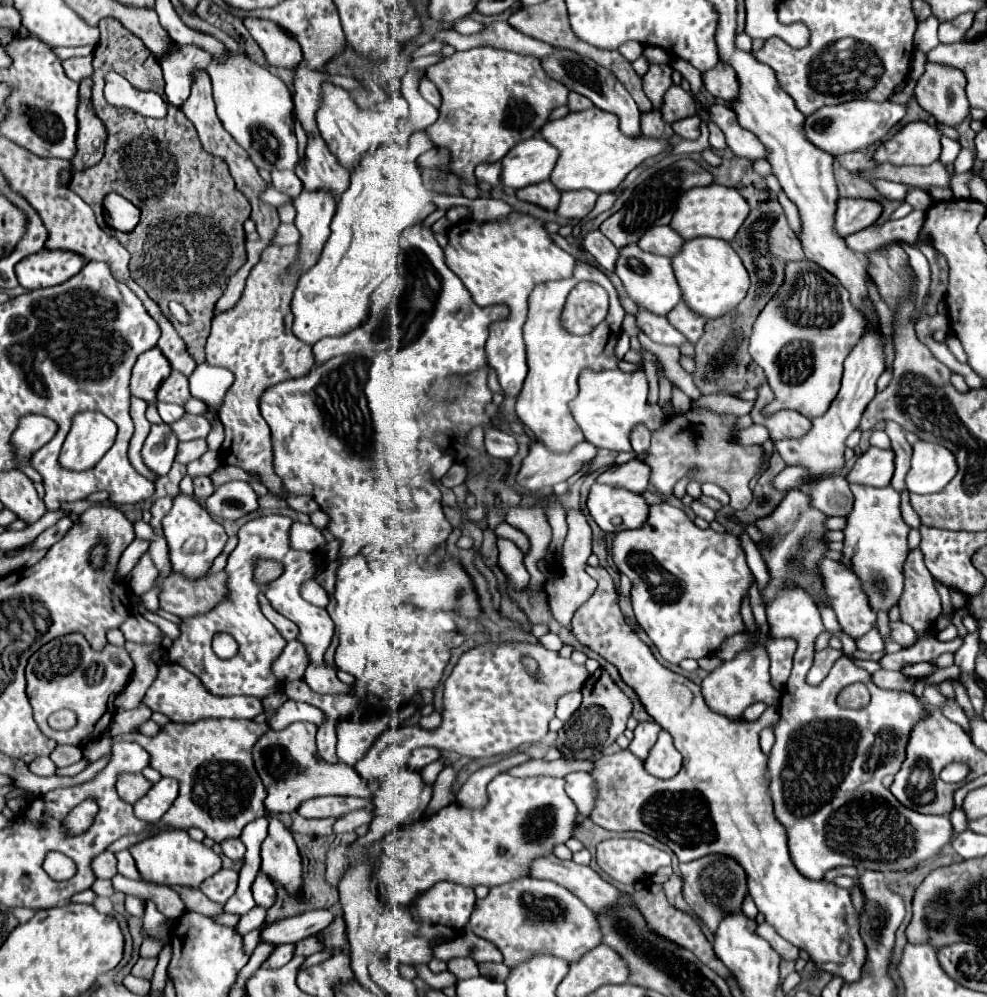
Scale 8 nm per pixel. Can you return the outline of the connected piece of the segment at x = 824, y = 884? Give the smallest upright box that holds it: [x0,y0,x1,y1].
[573,565,865,981]

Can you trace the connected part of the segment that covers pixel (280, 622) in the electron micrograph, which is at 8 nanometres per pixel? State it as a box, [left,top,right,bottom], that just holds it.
[258,594,299,641]

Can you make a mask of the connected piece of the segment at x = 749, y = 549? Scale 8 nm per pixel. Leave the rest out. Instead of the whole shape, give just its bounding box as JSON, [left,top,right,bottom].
[739,533,769,595]

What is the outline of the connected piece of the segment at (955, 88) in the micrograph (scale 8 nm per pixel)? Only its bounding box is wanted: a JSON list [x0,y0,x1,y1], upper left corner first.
[915,63,969,127]

